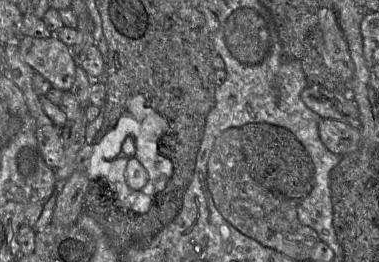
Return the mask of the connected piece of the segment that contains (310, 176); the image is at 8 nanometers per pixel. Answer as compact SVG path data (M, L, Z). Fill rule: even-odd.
M248 123L240 131L242 149L252 177L267 189L297 204L303 201L313 189L315 167L311 158L305 155L302 141L287 127L270 123Z

